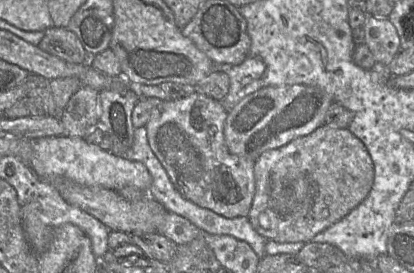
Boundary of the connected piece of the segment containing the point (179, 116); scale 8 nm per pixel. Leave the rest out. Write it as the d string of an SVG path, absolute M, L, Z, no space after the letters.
M195 89L176 99L161 100L156 97L137 96L139 99L145 99L150 109L150 118L145 125L149 146L177 191L199 207L223 217L248 216L255 194L255 161L229 152L224 138L224 124L229 110L219 100Z

